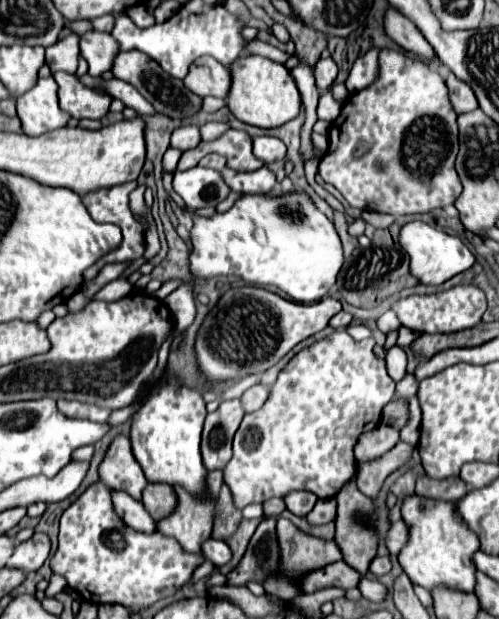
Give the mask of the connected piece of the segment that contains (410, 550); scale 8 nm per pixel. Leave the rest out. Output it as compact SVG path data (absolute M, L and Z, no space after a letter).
M420 496L406 498L402 504L402 518L410 530L410 540L406 548L402 548L398 562L414 584L430 592L434 586L446 586L450 590L470 594L476 588L476 568L472 556L480 550L480 542L454 512L454 504L442 500L426 500Z

